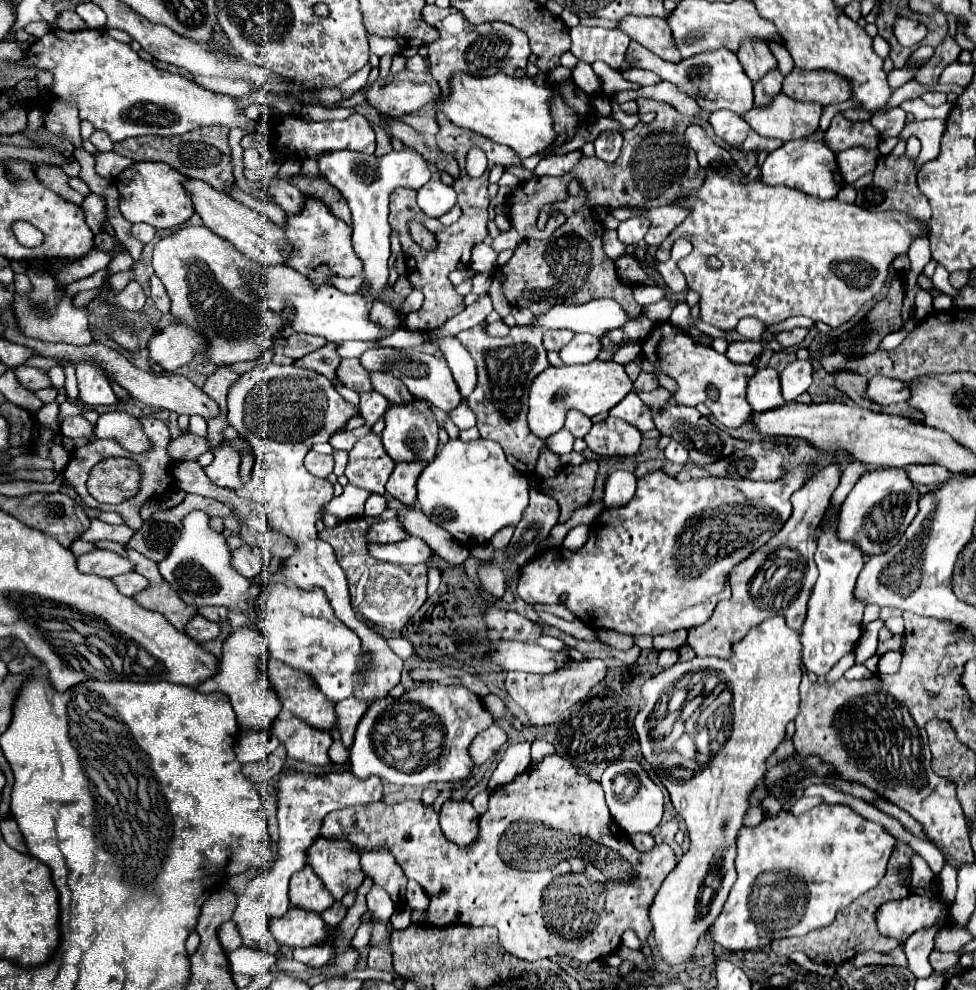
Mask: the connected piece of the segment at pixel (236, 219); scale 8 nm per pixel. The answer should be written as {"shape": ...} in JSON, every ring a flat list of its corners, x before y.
{"shape":[[188,179,188,181,184,181,184,189,192,197,192,205,194,205,196,213,200,215,202,223,210,231,214,231,218,237,230,241,240,253,244,253,246,257,250,257,262,265,282,265,286,261,288,251,290,251,286,237,284,237,282,229,276,227,266,215,262,215,254,209,248,209,246,205,234,201,224,191,212,189,212,185,208,185,206,181]]}

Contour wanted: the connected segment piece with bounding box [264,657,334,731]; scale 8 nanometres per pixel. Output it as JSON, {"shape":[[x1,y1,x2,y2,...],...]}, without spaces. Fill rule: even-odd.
{"shape":[[268,657,264,673,272,681,282,709,300,717,304,723,316,729,332,729,334,725,334,703,330,703,308,675,294,671,292,667]]}

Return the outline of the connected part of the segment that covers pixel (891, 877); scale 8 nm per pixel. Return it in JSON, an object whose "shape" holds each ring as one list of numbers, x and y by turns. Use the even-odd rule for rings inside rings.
{"shape":[[898,841,892,857,890,857,890,863,888,863,888,873,886,877,876,885,876,889,870,889,868,893,860,895,856,901,852,901,848,907,840,909,840,913,836,915,834,923,822,931,814,931,802,939,778,939,772,943,772,951,776,955,790,955,792,951,804,951,814,963,822,965,842,965,846,959,852,959,858,951,864,951,864,949,872,949,872,951,880,951,880,953,888,953,892,949,898,947,898,941,896,939,886,939,878,933,876,929,876,923,874,923,874,911,878,905,882,905,884,901,890,901,890,899,900,899,900,897,906,897,910,891,908,887,904,887,900,875,898,875,898,869,904,867,904,865,910,865,910,853,908,851,908,845]]}

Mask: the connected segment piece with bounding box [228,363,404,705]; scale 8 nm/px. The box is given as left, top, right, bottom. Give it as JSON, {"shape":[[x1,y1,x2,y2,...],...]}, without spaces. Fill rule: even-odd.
{"shape":[[258,363,252,371,244,373,228,391,228,423,240,433,244,435,244,439,252,445,254,451,254,469,252,469,252,481,246,483,246,489,252,493,254,501,260,505,262,513,268,517,270,525,278,531,278,533,286,533,288,539,294,545,294,555,290,555,288,559,282,561,280,571,282,575,292,581,296,587,300,589,312,589,312,587,322,587,326,597,330,599,330,605,336,613,336,617,348,625,360,639,364,649,374,653,374,665,368,671,368,681,356,691,356,697,368,701,368,705,380,697,386,697,388,691,400,683,400,675,404,669,404,661,394,655,390,651,390,647,386,645,384,637,376,631,372,631,350,607,350,595,348,595,348,581,346,575,342,571,342,567,336,561,336,555,332,553,332,547,328,543,324,543,322,539,318,539,316,535,316,521,320,519,320,509,322,505,326,505,332,499,332,485,326,479,318,479,312,477,306,467,304,467,304,457,308,453,308,449,314,443,326,443,352,415,354,415,354,405,350,405,348,401,344,401,332,381,328,381,324,375,312,371,312,369,300,369,294,365,282,367,282,365,274,365,274,363]]}

